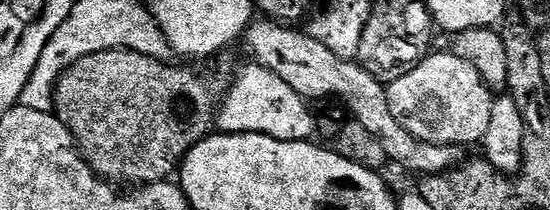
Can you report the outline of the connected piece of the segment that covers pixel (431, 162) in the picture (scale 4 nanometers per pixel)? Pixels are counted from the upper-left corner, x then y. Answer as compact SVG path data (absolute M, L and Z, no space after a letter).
M259 18L248 24L245 41L247 40L247 48L251 51L250 59L254 63L260 64L265 70L271 70L273 74L277 74L277 78L281 78L286 85L291 86L293 90L297 90L297 94L301 94L304 100L308 102L316 102L315 100L327 102L332 99L330 96L336 96L334 99L341 102L342 107L357 122L361 122L361 126L365 126L365 130L369 130L369 134L373 134L373 138L377 138L377 142L381 142L381 147L385 150L387 159L392 165L400 164L405 171L419 172L418 175L424 177L432 176L438 172L447 172L462 161L459 159L462 158L464 149L458 144L437 146L413 138L413 134L409 134L409 130L405 130L405 126L401 126L397 122L397 118L393 118L393 110L389 110L387 85L375 78L369 70L363 68L355 60L337 58L337 54L333 54L333 50L329 50L329 46L317 42L317 38L308 36L306 31L303 30L294 32L291 28L294 27L284 26L282 23L270 18Z

